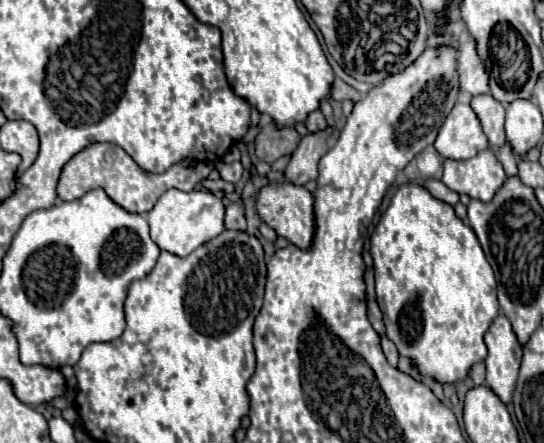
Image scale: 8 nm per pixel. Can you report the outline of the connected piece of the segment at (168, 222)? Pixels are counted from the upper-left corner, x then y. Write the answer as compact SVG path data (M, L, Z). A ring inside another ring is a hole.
M173 188L167 190L157 200L157 204L147 212L147 222L151 228L151 238L161 250L177 256L189 256L197 246L209 242L211 238L221 234L221 230L225 230L223 214L225 214L225 206L221 198L217 198L215 194L207 190L183 192Z

